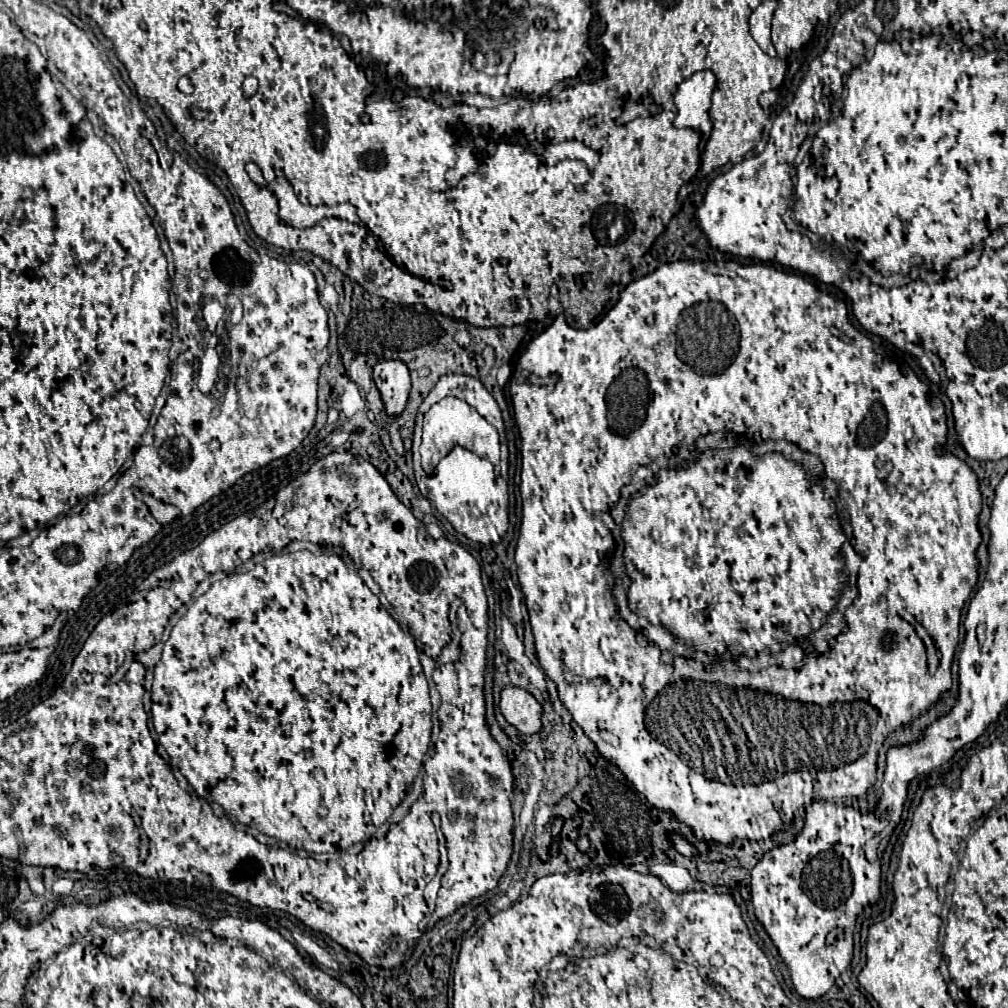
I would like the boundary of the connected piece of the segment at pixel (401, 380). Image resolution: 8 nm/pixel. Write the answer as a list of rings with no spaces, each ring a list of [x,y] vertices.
[[[379,361],[373,367],[373,381],[381,393],[385,413],[395,417],[405,411],[411,379],[403,361]]]

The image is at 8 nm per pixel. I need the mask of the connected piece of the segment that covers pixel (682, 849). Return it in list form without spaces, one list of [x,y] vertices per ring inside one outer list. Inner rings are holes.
[[[671,833],[671,843],[681,855],[697,855],[697,849],[691,843],[687,843],[683,837],[679,837],[677,833]]]

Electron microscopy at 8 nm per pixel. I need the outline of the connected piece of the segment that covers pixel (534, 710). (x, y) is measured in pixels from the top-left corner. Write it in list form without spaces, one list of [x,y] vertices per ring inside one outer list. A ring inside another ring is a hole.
[[[505,687],[501,691],[499,709],[503,717],[525,735],[537,733],[541,729],[541,705],[525,689]]]

